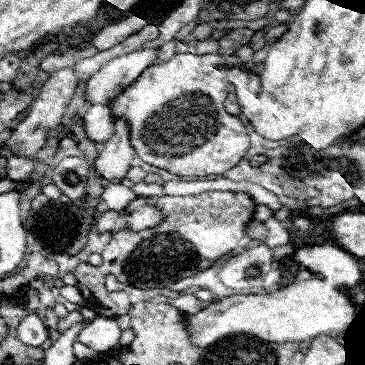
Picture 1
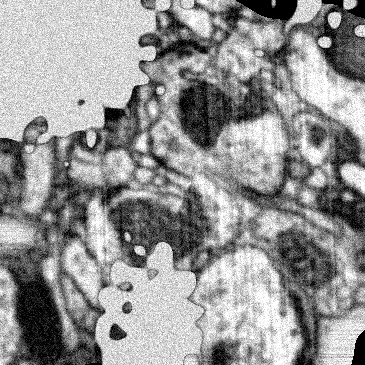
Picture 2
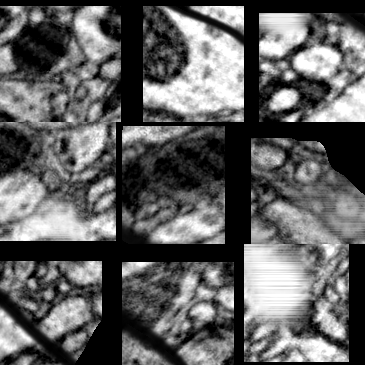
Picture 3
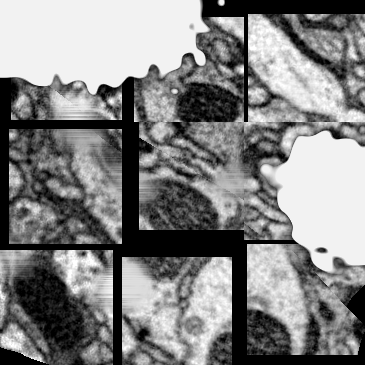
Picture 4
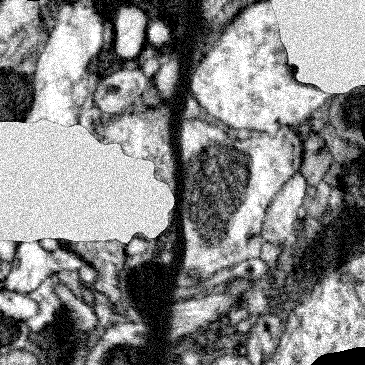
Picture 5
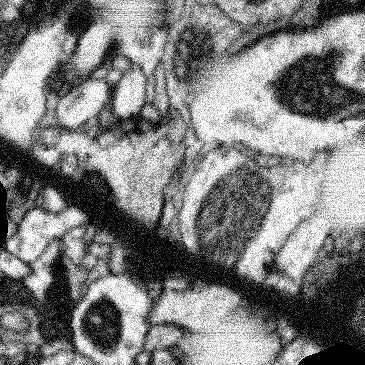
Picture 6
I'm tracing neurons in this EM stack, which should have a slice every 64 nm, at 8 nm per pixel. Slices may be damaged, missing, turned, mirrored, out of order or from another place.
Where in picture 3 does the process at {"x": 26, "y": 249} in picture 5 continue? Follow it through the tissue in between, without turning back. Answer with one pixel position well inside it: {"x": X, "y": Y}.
{"x": 94, "y": 271}

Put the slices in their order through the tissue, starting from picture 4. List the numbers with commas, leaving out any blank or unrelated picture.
4, 3, 6, 5, 2, 1

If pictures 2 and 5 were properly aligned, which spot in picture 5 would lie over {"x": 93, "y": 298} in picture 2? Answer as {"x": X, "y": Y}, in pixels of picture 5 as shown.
{"x": 292, "y": 202}

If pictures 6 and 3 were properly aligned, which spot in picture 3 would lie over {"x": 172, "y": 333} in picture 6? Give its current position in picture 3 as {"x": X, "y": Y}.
{"x": 321, "y": 219}

